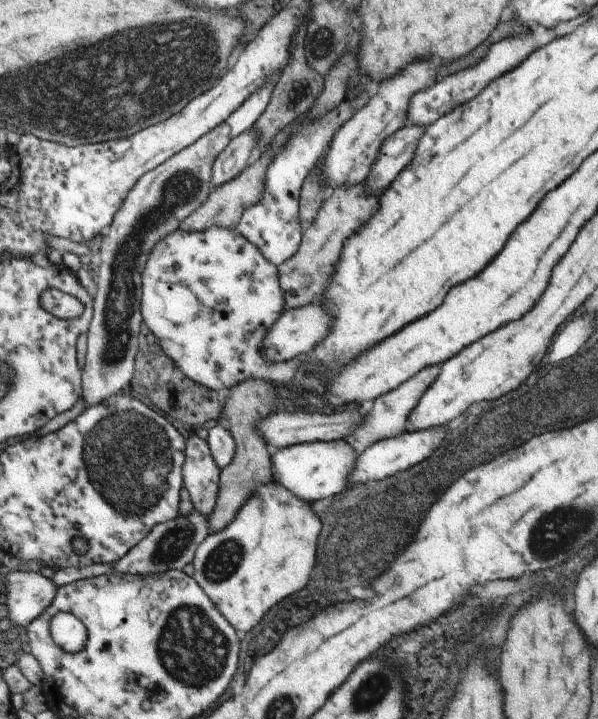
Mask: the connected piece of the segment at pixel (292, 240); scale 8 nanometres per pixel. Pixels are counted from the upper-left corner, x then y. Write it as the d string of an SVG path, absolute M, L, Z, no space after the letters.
M359 94L353 100L345 98L319 121L302 123L302 126L290 135L284 148L269 163L265 173L262 200L244 210L233 228L251 241L259 249L259 252L262 252L263 258L267 259L267 262L278 266L295 254L304 229L298 217L298 198L303 179L314 168L317 159L324 154L336 130L366 102L365 94Z

